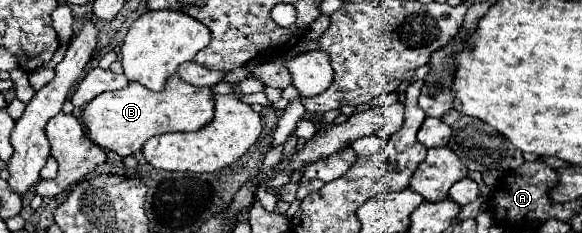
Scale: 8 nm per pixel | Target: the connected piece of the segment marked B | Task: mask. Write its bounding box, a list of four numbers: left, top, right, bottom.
[82,76,214,156]

